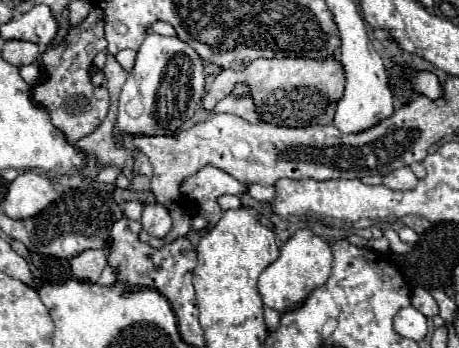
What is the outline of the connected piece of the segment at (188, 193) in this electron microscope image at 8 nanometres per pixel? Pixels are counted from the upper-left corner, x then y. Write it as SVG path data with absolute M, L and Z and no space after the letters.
M205 166L195 176L187 178L181 184L181 194L185 202L197 202L197 212L209 220L209 228L223 216L223 210L217 204L217 198L223 194L241 194L247 192L247 186L231 178L227 172Z

